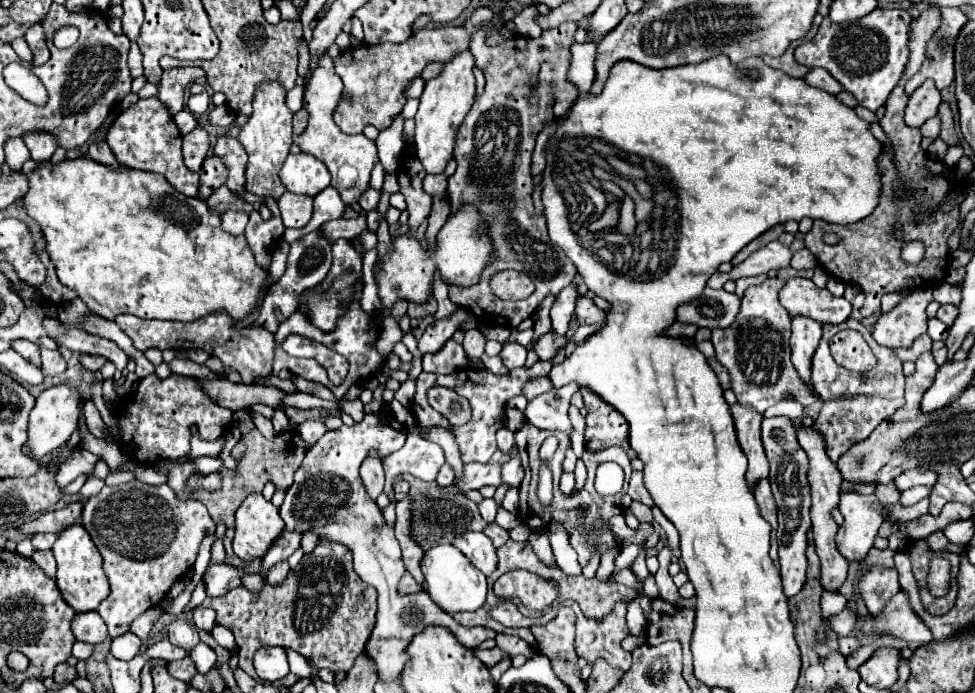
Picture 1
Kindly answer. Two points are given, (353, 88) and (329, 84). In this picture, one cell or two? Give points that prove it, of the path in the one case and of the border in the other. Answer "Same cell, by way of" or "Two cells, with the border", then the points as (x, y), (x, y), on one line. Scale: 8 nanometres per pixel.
Two cells, with the border (333, 60), (334, 70), (343, 82), (343, 90), (332, 118), (342, 132), (353, 135), (362, 133)

